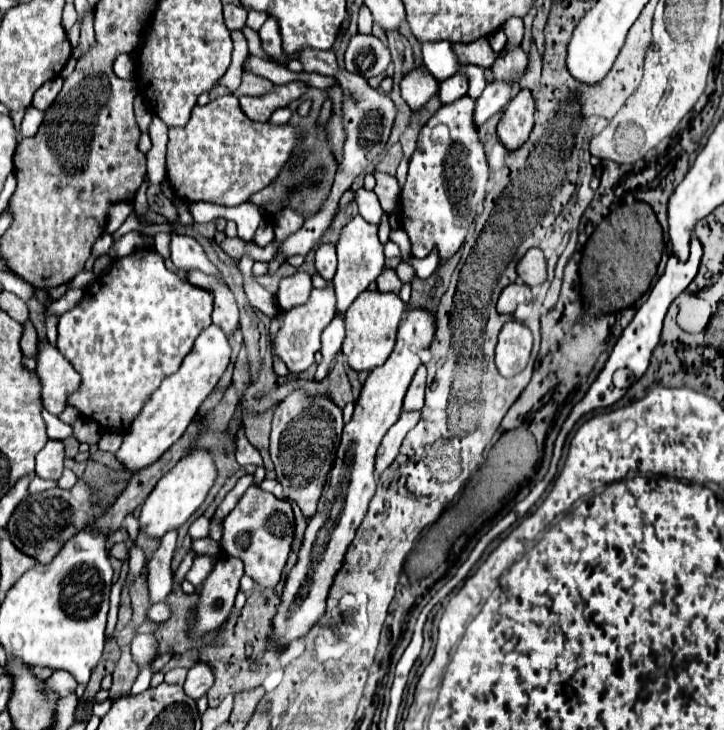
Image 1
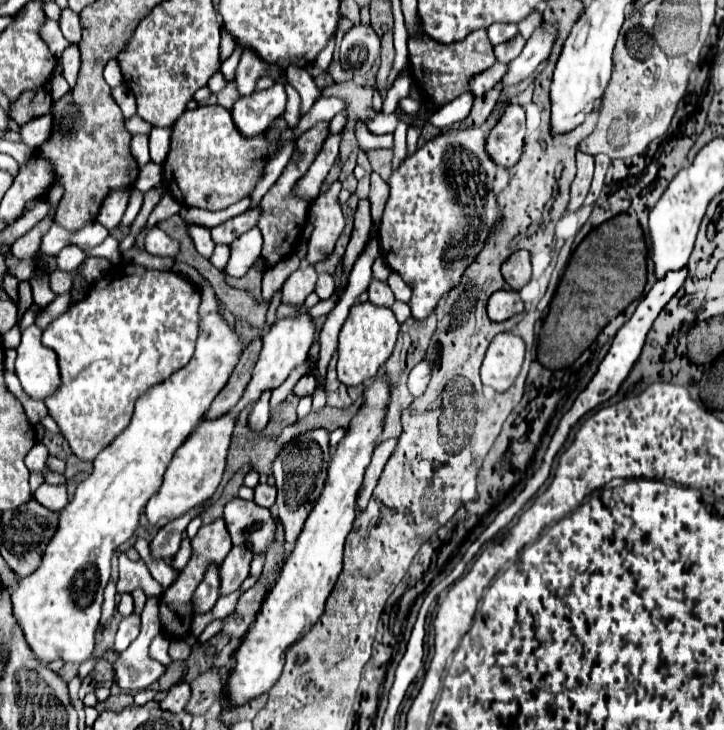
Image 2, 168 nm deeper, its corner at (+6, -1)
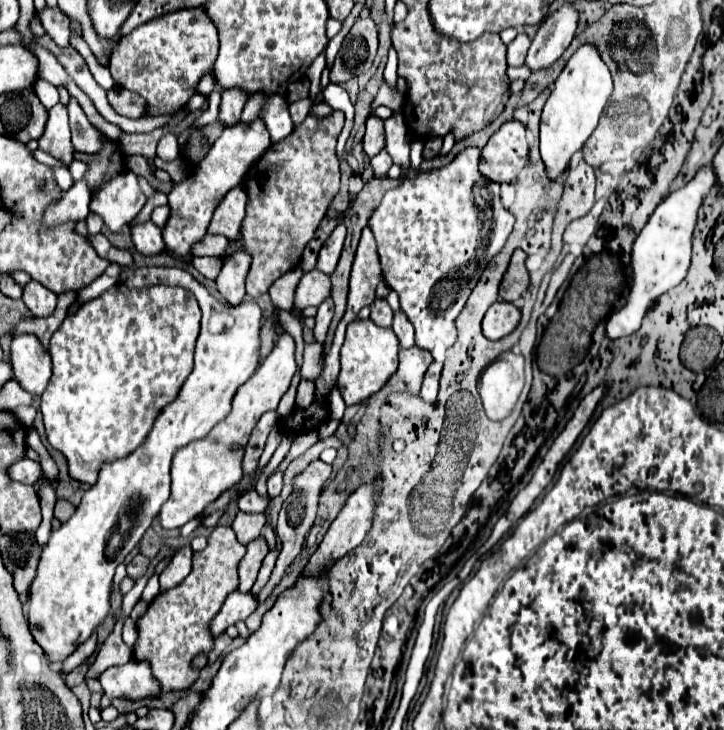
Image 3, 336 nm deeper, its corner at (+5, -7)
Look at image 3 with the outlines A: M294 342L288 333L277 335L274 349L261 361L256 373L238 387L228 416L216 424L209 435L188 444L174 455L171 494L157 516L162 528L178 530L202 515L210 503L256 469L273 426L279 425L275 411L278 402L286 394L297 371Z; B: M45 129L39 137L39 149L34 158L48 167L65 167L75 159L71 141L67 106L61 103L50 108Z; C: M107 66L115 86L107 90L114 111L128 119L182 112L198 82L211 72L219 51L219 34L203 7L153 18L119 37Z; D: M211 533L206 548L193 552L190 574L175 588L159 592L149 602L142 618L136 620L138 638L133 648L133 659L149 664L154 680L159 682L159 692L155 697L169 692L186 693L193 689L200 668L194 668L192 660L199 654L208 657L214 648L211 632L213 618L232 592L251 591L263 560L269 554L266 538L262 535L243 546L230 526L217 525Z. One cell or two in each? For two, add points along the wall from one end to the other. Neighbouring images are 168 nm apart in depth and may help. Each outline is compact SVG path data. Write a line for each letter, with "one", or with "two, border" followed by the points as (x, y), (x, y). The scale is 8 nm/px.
A: two, border (274, 411), (266, 411), (251, 431), (244, 447), (241, 464), (244, 475)
B: two, border (38, 149), (50, 153), (66, 165)
C: two, border (115, 85), (139, 94), (147, 104), (147, 115)
D: two, border (247, 546), (237, 567), (238, 590)

